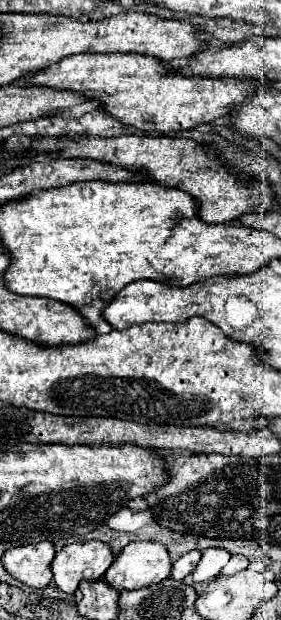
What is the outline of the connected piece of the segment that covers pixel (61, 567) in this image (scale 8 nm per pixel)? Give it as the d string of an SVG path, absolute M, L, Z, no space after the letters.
M87 541L65 545L51 563L53 583L65 593L75 593L81 581L101 579L111 563L113 553L107 543Z

